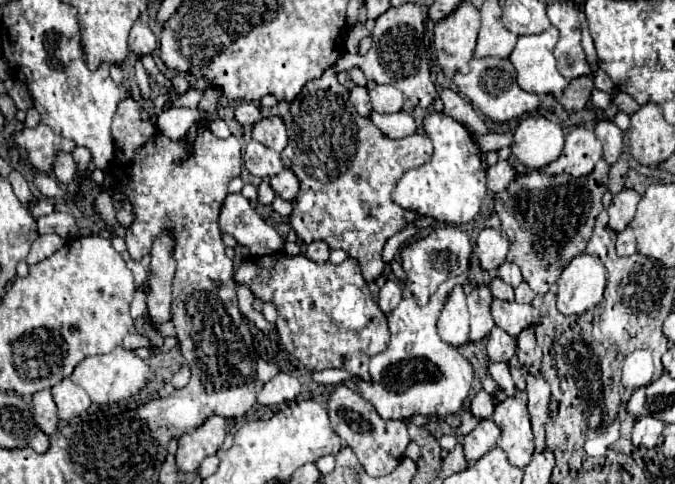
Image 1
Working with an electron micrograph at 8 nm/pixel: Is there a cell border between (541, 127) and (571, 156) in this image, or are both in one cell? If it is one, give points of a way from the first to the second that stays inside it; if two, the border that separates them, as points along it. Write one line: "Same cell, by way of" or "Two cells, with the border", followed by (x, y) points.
Two cells, with the border (542, 170), (551, 162), (555, 162), (561, 155), (566, 132)

